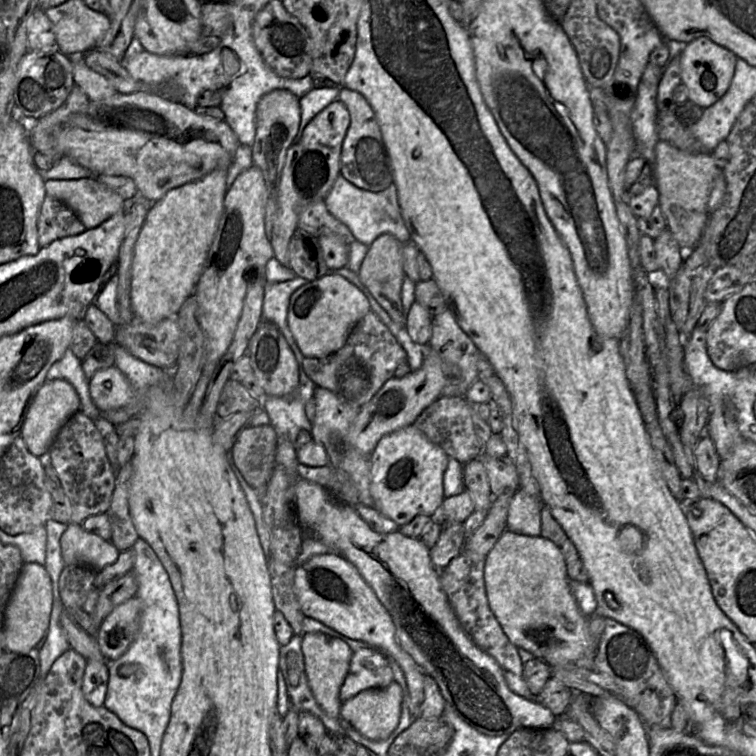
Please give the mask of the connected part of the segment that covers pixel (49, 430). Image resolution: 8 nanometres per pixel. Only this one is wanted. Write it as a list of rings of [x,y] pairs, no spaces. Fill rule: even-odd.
[[[63,379],[46,381],[34,396],[21,432],[29,452],[36,457],[41,457],[50,451],[56,433],[78,411],[80,411],[79,396],[68,381]]]

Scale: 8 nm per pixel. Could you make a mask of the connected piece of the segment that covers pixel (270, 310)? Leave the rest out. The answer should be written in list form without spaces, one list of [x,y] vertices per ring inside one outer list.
[[[300,276],[284,282],[267,281],[261,320],[278,325],[279,330],[286,330],[286,327],[289,327],[288,308],[291,296],[309,282]]]

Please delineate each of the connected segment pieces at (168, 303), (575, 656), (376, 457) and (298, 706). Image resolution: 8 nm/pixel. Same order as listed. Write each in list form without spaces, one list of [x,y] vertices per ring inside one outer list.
[[[214,170],[199,180],[170,190],[161,200],[152,203],[135,244],[131,267],[130,304],[135,321],[155,324],[174,317],[194,294],[223,214],[227,175],[228,170]]]
[[[507,529],[486,557],[484,580],[489,606],[501,625],[504,633],[515,646],[524,649],[533,657],[541,659],[550,667],[562,667],[564,669],[594,669],[594,660],[597,653],[597,639],[590,631],[588,616],[582,613],[571,591],[566,568],[566,560],[559,546],[541,535],[528,536],[515,533]]]
[[[414,424],[384,436],[371,454],[370,492],[374,508],[392,519],[400,527],[411,522],[417,515],[439,516],[444,496],[444,474],[449,462],[448,454],[431,442]]]
[[[294,634],[288,644],[280,647],[279,652],[279,669],[286,682],[291,708],[317,716],[334,734],[345,734],[339,718],[329,717],[320,708],[310,690],[301,643],[302,636]]]

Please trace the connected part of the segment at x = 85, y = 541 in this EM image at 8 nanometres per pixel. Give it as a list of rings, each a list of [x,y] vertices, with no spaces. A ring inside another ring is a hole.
[[[70,523],[60,539],[66,566],[82,565],[100,571],[113,564],[120,552],[111,541],[86,531],[81,524]]]

